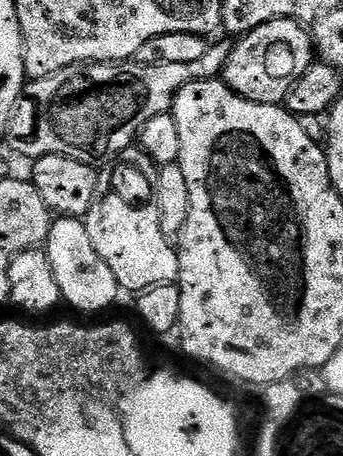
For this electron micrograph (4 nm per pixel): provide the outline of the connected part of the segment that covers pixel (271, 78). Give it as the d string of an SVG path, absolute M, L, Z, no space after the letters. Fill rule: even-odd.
M272 20L258 24L250 27L238 40L241 41L233 44L225 63L223 79L236 96L251 102L284 105L295 82L299 82L315 62L315 49L309 29L294 20Z

